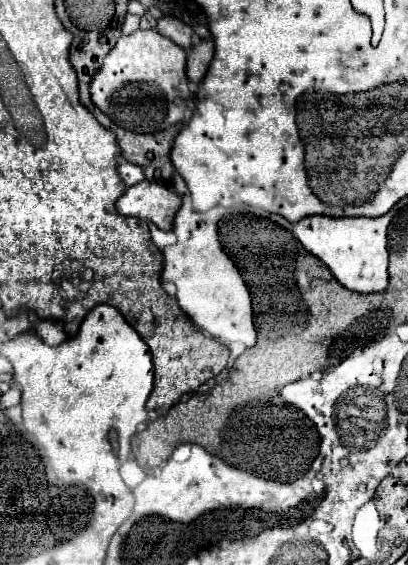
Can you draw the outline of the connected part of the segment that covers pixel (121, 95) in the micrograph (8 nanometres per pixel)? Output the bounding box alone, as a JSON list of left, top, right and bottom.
[89,29,191,133]

